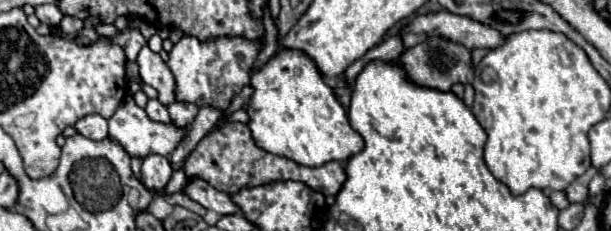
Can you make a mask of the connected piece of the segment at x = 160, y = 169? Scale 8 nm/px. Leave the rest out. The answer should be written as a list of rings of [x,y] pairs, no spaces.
[[[150,154],[142,160],[142,182],[152,192],[162,192],[172,176],[172,166],[166,156]]]

